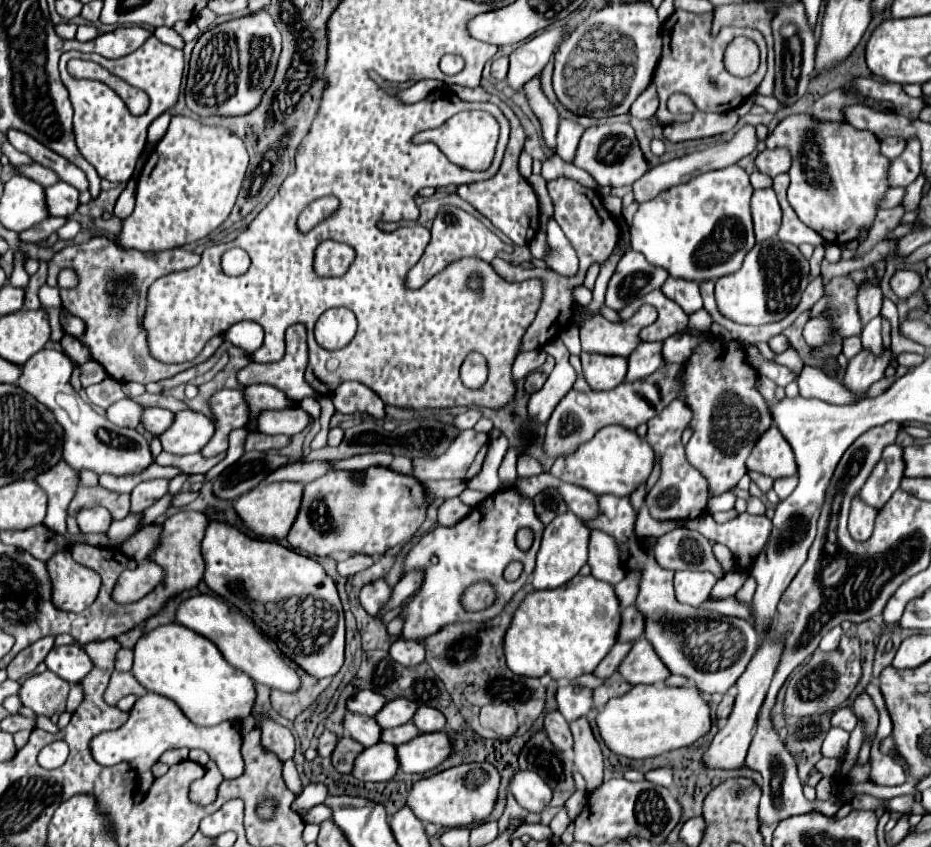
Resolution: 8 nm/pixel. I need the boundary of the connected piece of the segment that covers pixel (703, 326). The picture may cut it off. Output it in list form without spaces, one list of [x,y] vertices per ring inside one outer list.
[[[701,309],[699,313],[689,315],[689,327],[693,327],[693,329],[699,329],[699,331],[709,331],[711,323],[713,323],[713,319],[711,319],[711,315],[709,315],[705,309]]]

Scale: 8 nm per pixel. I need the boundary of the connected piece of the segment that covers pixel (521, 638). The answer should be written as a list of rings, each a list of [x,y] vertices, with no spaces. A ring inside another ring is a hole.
[[[577,575],[559,589],[533,591],[517,607],[511,625],[503,637],[503,655],[507,667],[525,677],[549,675],[555,681],[573,681],[579,675],[591,673],[595,665],[609,653],[615,645],[615,633],[619,629],[619,601],[609,583],[597,581],[593,575]]]

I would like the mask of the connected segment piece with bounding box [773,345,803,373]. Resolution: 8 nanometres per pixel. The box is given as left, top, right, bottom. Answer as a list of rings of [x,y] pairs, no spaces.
[[[789,345],[781,355],[777,355],[775,359],[773,359],[775,363],[785,365],[785,367],[789,367],[789,369],[793,369],[793,371],[801,371],[803,369],[803,361],[801,361],[801,357],[797,355],[797,351],[793,349],[793,345]]]

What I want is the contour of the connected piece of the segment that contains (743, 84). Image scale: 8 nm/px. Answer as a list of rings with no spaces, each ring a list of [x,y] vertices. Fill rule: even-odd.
[[[675,11],[673,13],[675,21],[667,23],[669,35],[665,37],[665,45],[663,45],[663,53],[657,65],[657,75],[655,75],[655,83],[657,83],[657,93],[659,93],[659,109],[657,109],[657,121],[659,125],[669,125],[669,123],[685,123],[689,121],[691,115],[673,115],[667,111],[667,99],[673,93],[685,93],[693,99],[693,103],[697,105],[699,111],[713,111],[713,113],[725,113],[725,111],[733,111],[737,109],[759,85],[759,81],[763,81],[765,71],[767,71],[767,49],[765,49],[765,39],[759,31],[755,29],[739,29],[739,27],[723,27],[719,31],[717,37],[711,37],[711,21],[713,21],[713,13],[689,13],[689,11]],[[737,35],[745,35],[749,39],[753,39],[761,51],[761,65],[759,69],[745,77],[733,77],[731,73],[727,73],[723,69],[723,53],[727,47],[727,41],[735,39]]]

